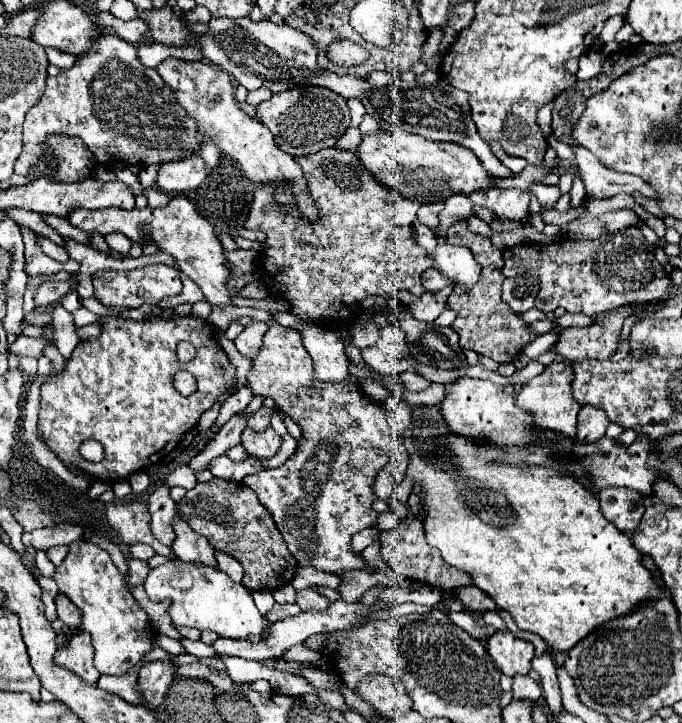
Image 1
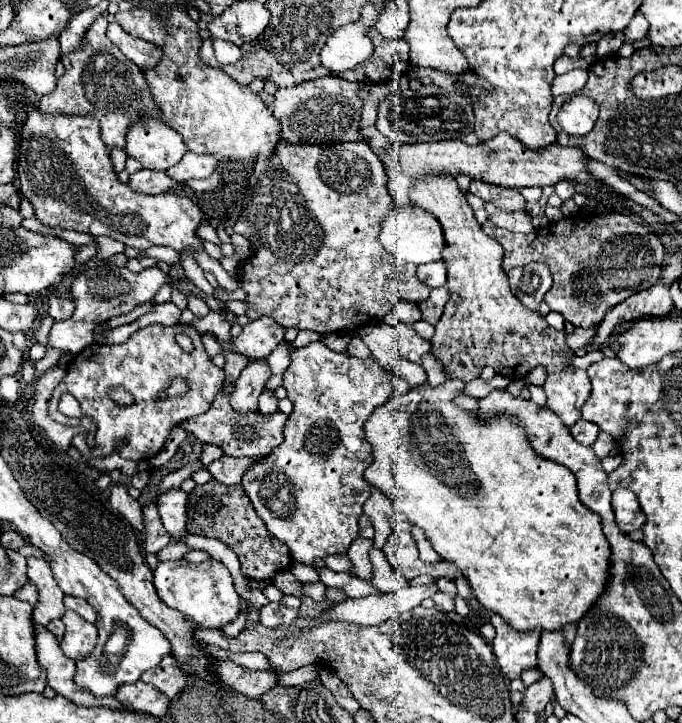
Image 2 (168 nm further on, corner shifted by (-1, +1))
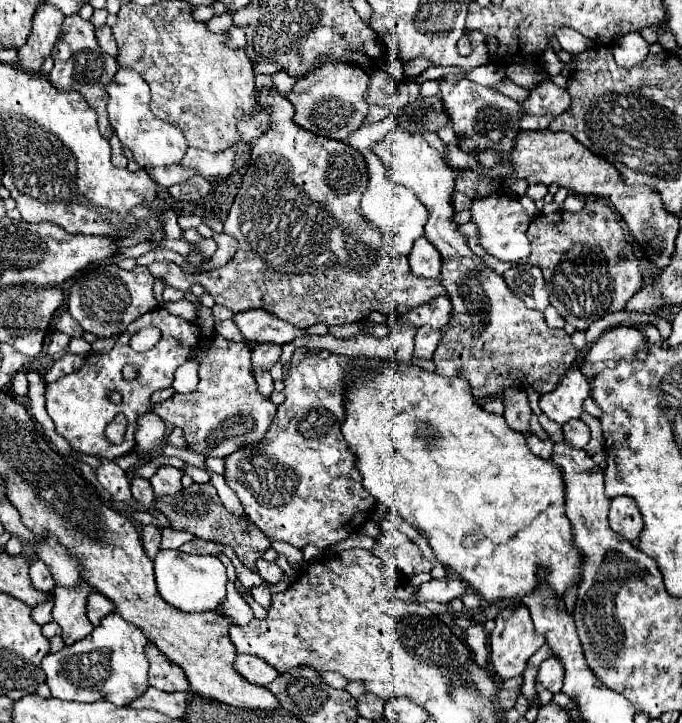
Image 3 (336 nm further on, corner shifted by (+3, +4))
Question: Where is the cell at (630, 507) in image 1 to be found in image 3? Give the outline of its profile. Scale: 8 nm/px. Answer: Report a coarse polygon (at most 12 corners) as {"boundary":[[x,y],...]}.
{"boundary":[[612,499],[610,527],[628,541],[642,531],[636,501]]}

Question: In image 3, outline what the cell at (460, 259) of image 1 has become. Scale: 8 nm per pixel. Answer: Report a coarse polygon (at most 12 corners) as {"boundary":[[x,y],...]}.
{"boundary":[[372,151],[362,213],[400,255],[424,235],[428,211]]}

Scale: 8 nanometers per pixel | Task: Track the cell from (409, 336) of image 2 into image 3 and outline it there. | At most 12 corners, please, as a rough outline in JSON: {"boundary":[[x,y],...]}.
{"boundary":[[420,327],[414,339],[414,357],[432,359],[440,331]]}

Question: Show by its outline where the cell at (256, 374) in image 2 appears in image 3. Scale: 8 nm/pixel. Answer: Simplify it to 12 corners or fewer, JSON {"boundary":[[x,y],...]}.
{"boundary":[[264,343],[252,349],[252,371],[270,371],[280,345]]}

